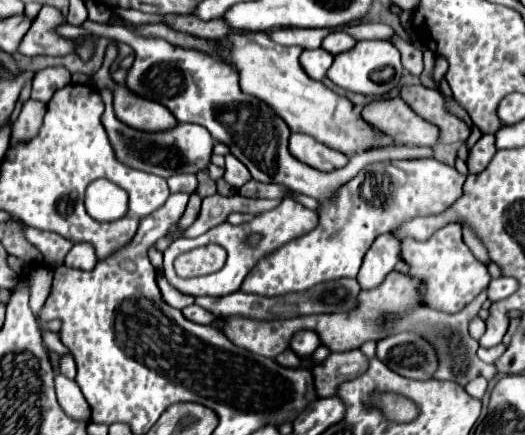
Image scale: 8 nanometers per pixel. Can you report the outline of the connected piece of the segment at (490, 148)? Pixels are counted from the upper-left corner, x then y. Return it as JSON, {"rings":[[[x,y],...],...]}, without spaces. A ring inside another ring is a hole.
{"rings":[[[482,135],[482,137],[478,139],[478,143],[476,143],[476,145],[470,149],[470,153],[468,153],[466,165],[468,165],[470,173],[480,173],[480,171],[484,171],[486,165],[488,165],[488,161],[494,157],[494,153],[496,153],[494,135]]]}

